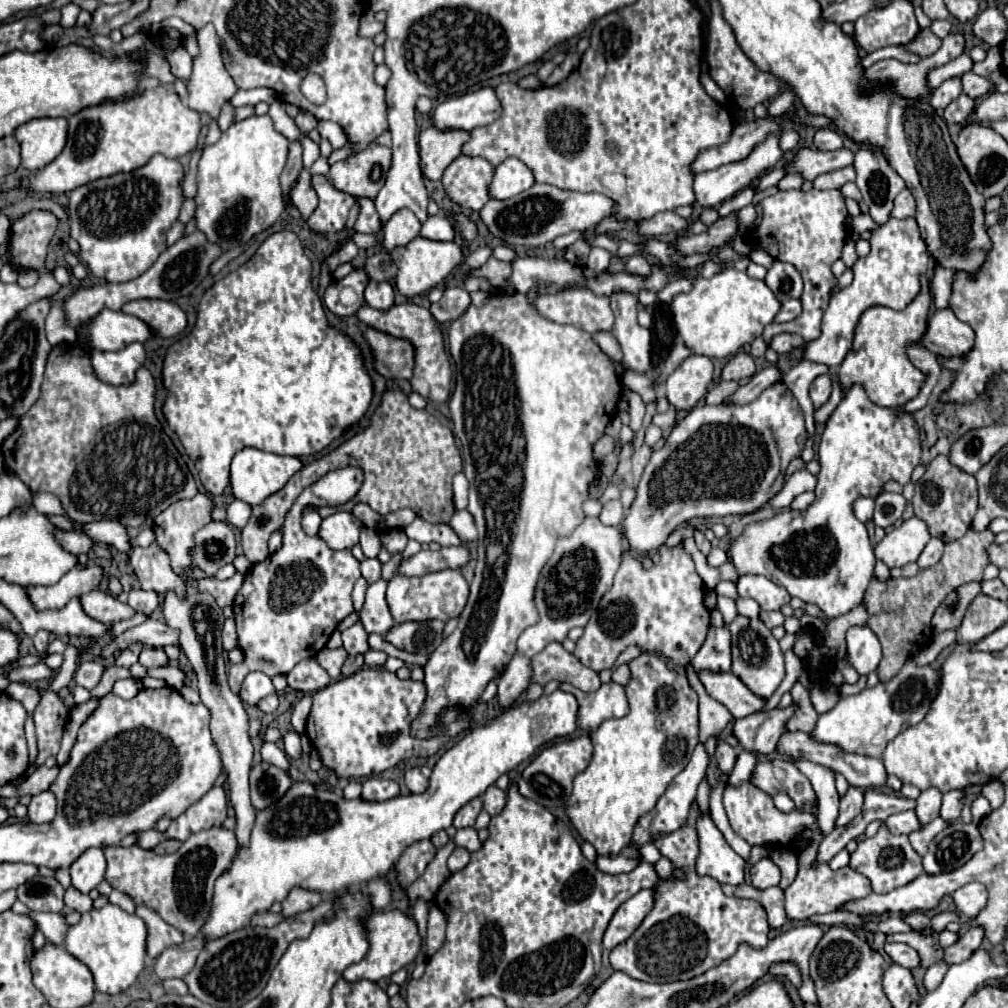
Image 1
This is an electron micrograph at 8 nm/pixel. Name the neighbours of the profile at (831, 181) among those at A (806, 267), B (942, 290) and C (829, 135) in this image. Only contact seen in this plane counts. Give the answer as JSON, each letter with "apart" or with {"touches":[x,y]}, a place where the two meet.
{"A":{"touches":[827,189]},"B":"apart","C":"apart"}

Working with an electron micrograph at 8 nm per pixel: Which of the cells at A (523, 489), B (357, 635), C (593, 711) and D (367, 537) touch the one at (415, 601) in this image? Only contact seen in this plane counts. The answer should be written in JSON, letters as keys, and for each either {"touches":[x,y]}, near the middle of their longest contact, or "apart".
{"A":{"touches":[463,607]},"B":"apart","C":"apart","D":"apart"}

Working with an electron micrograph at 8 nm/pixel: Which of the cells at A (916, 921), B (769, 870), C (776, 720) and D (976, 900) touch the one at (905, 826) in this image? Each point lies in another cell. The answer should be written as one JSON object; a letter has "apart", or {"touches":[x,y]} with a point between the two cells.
{"A":"apart","B":"apart","C":"apart","D":"apart"}

